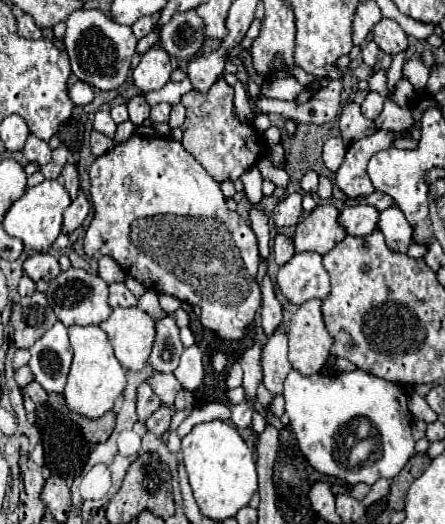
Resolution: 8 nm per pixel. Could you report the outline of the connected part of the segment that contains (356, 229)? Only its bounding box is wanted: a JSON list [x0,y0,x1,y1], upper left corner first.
[339,205,379,237]

